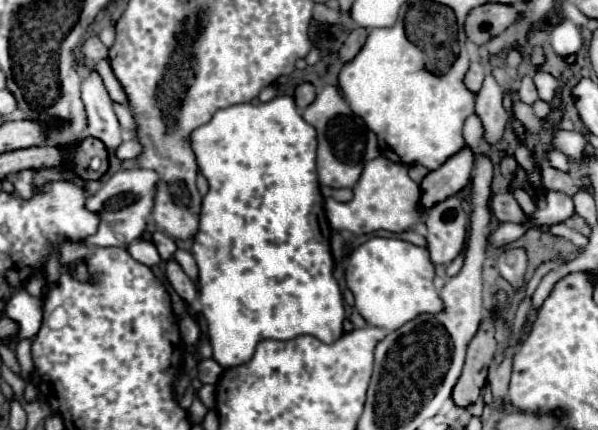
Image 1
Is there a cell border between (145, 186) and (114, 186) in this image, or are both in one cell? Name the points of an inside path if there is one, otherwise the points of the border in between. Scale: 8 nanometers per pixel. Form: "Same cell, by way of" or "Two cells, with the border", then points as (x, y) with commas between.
Same cell, by way of (116, 182)

